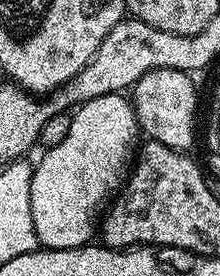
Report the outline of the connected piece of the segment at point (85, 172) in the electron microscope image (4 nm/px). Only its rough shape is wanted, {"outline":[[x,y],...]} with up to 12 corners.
{"outline":[[129,96],[73,110],[33,166],[39,246],[91,244],[139,141]]}

